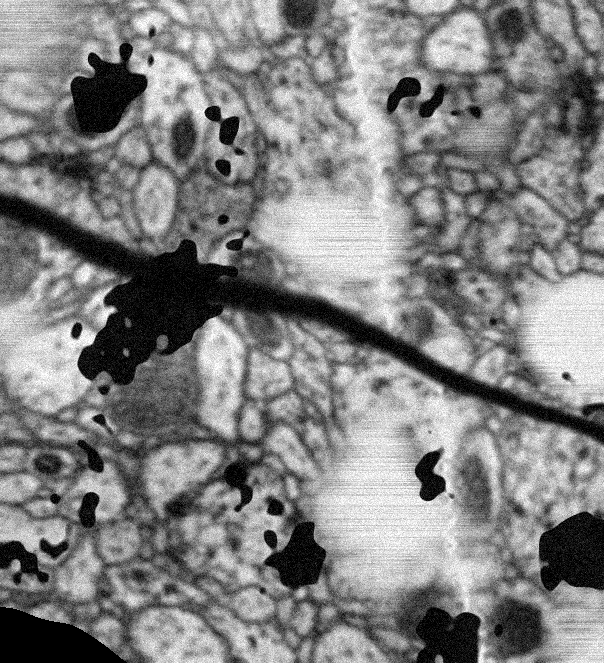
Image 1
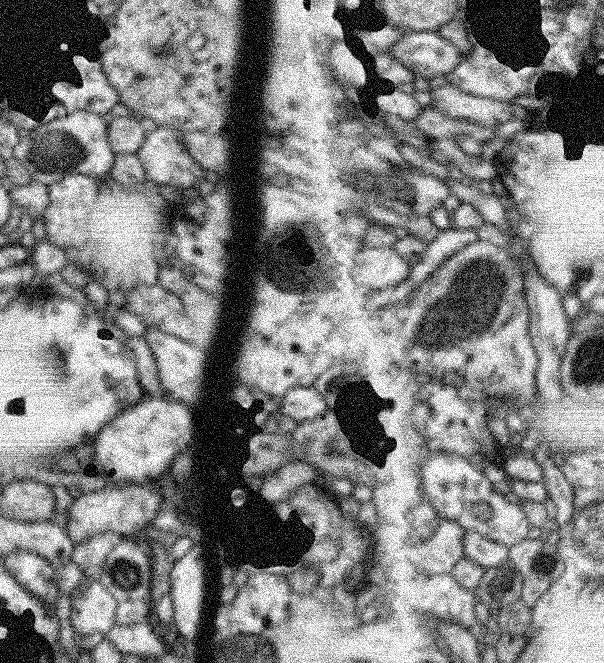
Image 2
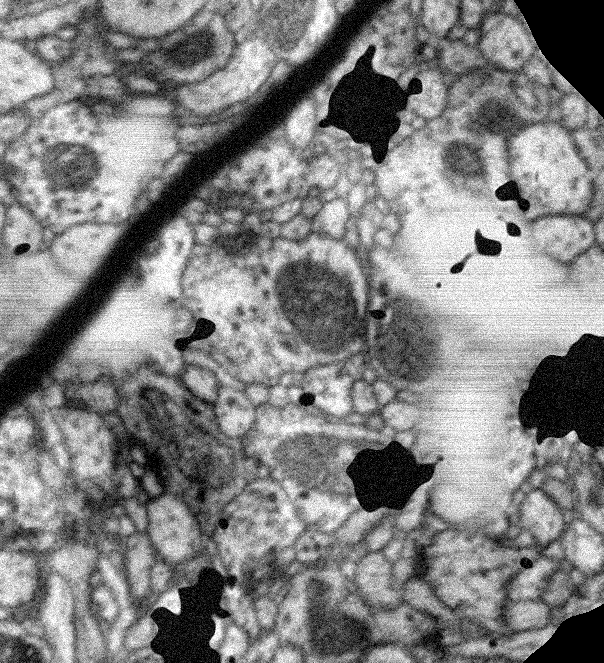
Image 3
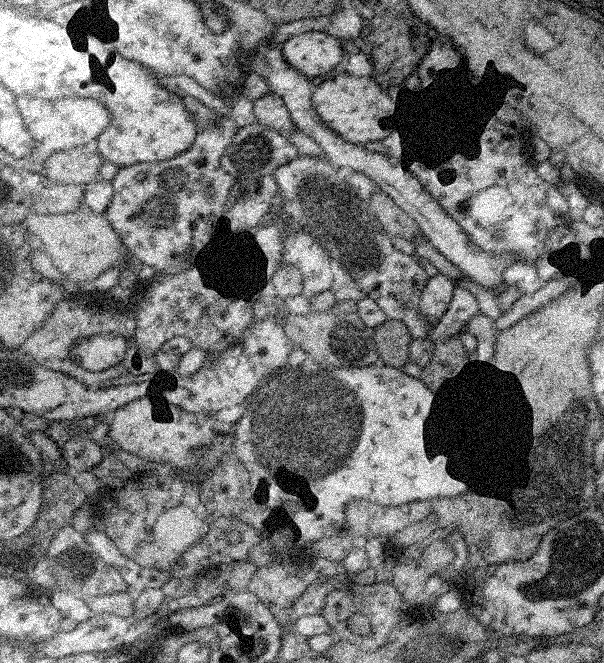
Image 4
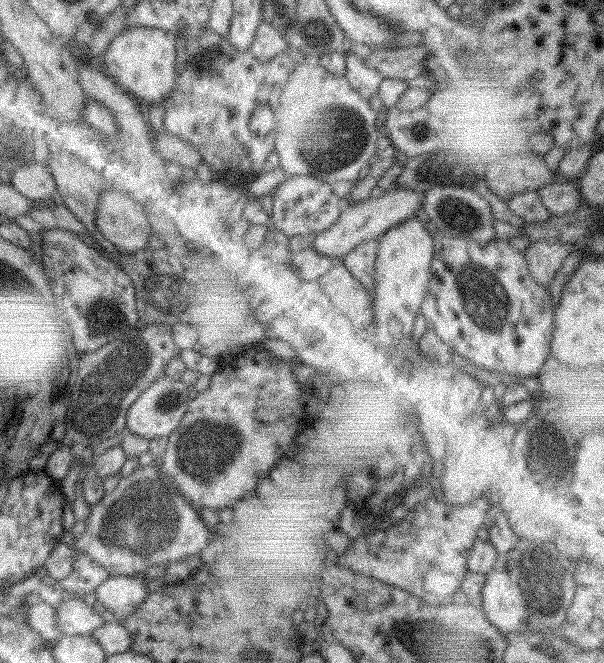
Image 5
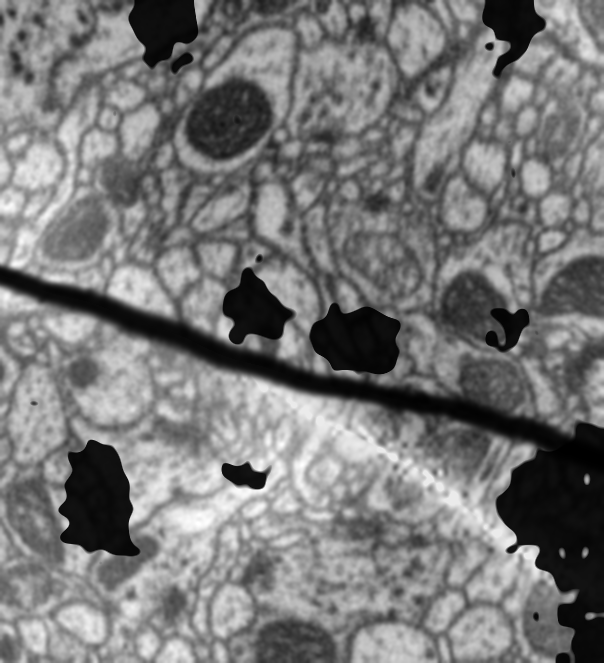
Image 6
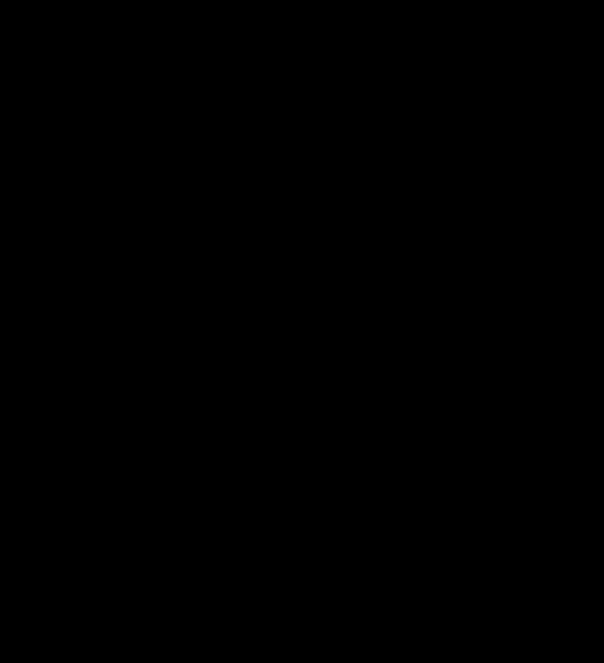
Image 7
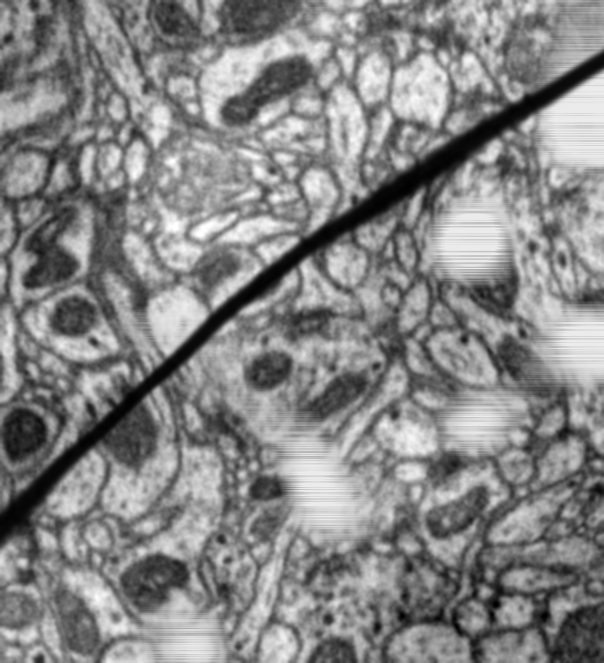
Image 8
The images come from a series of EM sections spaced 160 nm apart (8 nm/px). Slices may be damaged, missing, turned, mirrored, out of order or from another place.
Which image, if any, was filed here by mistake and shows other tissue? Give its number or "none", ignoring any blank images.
4

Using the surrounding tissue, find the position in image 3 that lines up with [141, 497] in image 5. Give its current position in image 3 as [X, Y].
[404, 361]

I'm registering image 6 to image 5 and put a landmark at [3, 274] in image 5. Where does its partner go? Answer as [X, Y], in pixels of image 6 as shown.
[566, 274]

